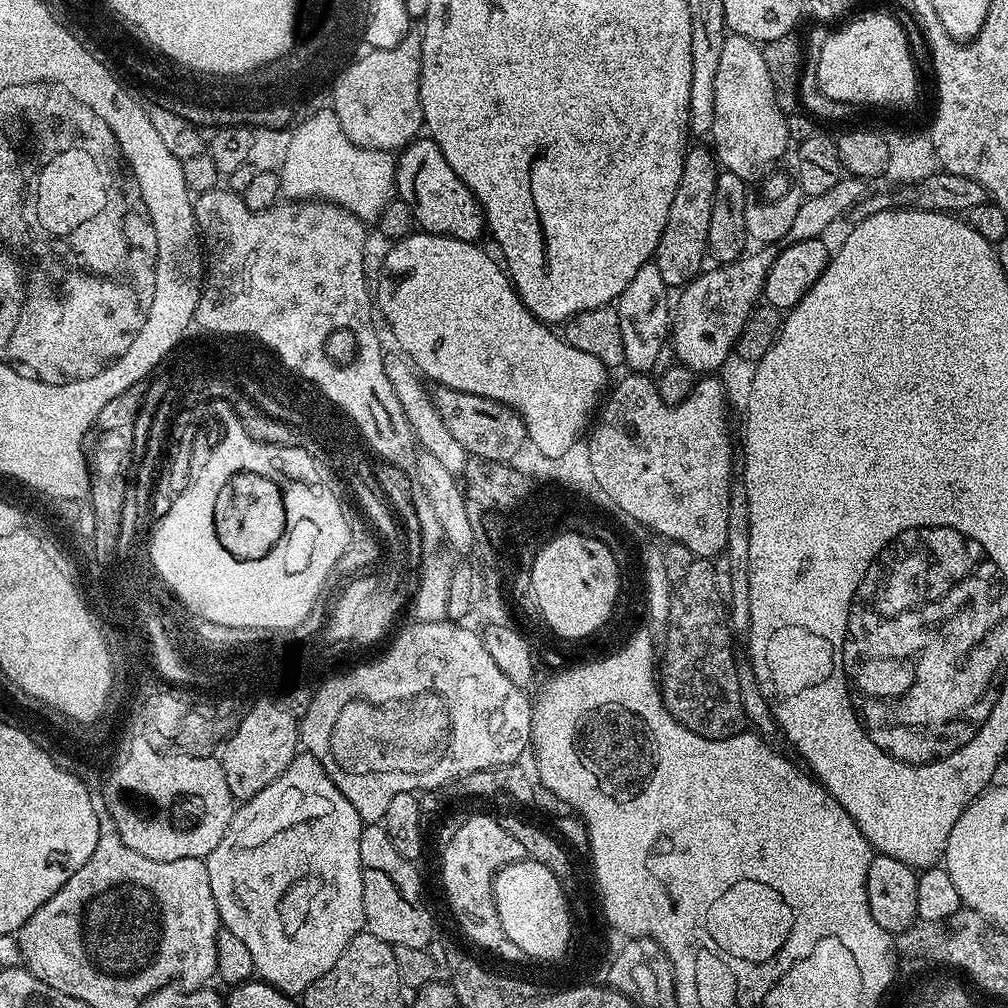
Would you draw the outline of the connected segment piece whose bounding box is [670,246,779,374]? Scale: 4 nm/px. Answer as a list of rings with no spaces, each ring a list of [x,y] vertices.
[[[764,246],[751,254],[741,256],[732,264],[719,265],[716,270],[707,269],[696,276],[691,283],[685,285],[676,300],[676,307],[672,316],[670,329],[670,345],[676,354],[675,359],[683,366],[688,367],[697,374],[710,374],[716,372],[735,351],[735,346],[750,314],[759,305],[763,297],[765,280],[768,277],[770,266],[779,252],[774,246]]]

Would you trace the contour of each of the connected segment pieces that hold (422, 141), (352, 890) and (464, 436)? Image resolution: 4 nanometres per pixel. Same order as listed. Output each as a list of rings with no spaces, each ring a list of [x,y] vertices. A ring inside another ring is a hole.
[[[417,138],[406,145],[399,153],[396,162],[395,191],[399,199],[410,206],[410,214],[414,214],[416,228],[434,234],[449,236],[459,240],[479,241],[486,232],[484,212],[480,209],[476,195],[450,170],[450,162],[438,150],[438,146],[430,138]]]
[[[298,754],[290,762],[290,766],[286,766],[286,770],[282,770],[282,774],[278,778],[274,778],[274,782],[270,782],[270,786],[266,786],[258,794],[254,794],[254,798],[243,801],[233,811],[232,821],[228,824],[226,834],[222,834],[222,842],[218,842],[218,846],[214,846],[214,850],[206,858],[210,874],[210,890],[214,890],[214,902],[218,906],[221,925],[228,928],[230,934],[234,934],[234,938],[239,938],[245,944],[246,950],[250,950],[250,958],[254,958],[256,967],[255,975],[265,984],[274,986],[287,996],[299,997],[311,984],[318,982],[318,978],[322,978],[322,974],[326,974],[326,970],[330,970],[334,966],[334,962],[338,962],[338,958],[342,958],[342,950],[346,950],[346,946],[350,946],[352,939],[365,931],[362,870],[358,858],[358,838],[363,829],[364,824],[358,810],[354,810],[354,806],[350,806],[350,802],[344,797],[342,790],[338,790],[338,786],[334,786],[334,782],[326,774],[324,767],[313,756]]]
[[[436,386],[430,393],[446,430],[450,430],[450,435],[457,442],[462,442],[469,457],[508,462],[512,460],[511,456],[518,455],[520,447],[526,444],[528,432],[520,421],[520,415],[513,408],[499,404],[496,400],[482,398],[478,394],[466,394],[453,388]]]

